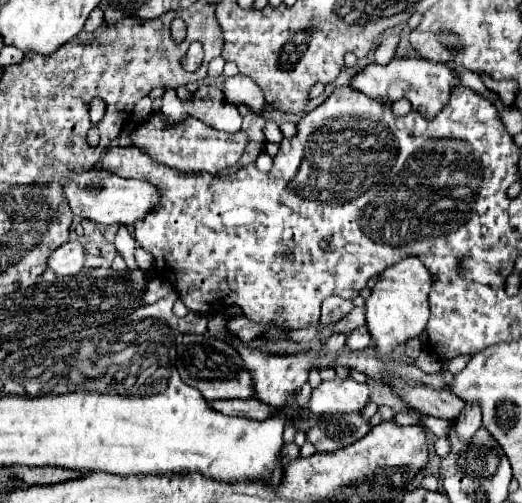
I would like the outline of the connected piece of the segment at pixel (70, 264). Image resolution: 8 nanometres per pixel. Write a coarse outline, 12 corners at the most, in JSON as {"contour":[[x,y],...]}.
{"contour":[[67,242],[53,256],[47,268],[55,276],[77,274],[85,256],[79,242]]}

